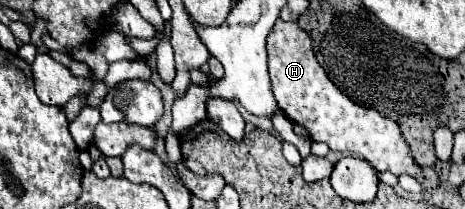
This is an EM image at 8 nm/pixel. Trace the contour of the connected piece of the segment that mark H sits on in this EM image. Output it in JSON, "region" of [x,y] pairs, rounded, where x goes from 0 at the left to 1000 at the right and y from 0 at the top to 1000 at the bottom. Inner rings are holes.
{"region":[[[598,96],[589,115],[576,163],[576,297],[602,526],[628,584],[654,603],[675,679],[701,679],[718,727],[748,727],[787,756],[817,823],[834,813],[852,842],[877,833],[899,871],[916,871],[903,785],[890,766],[877,679],[860,632],[860,603],[817,536],[761,498],[748,459],[740,459],[684,306],[667,172],[641,134],[637,105]]]}

